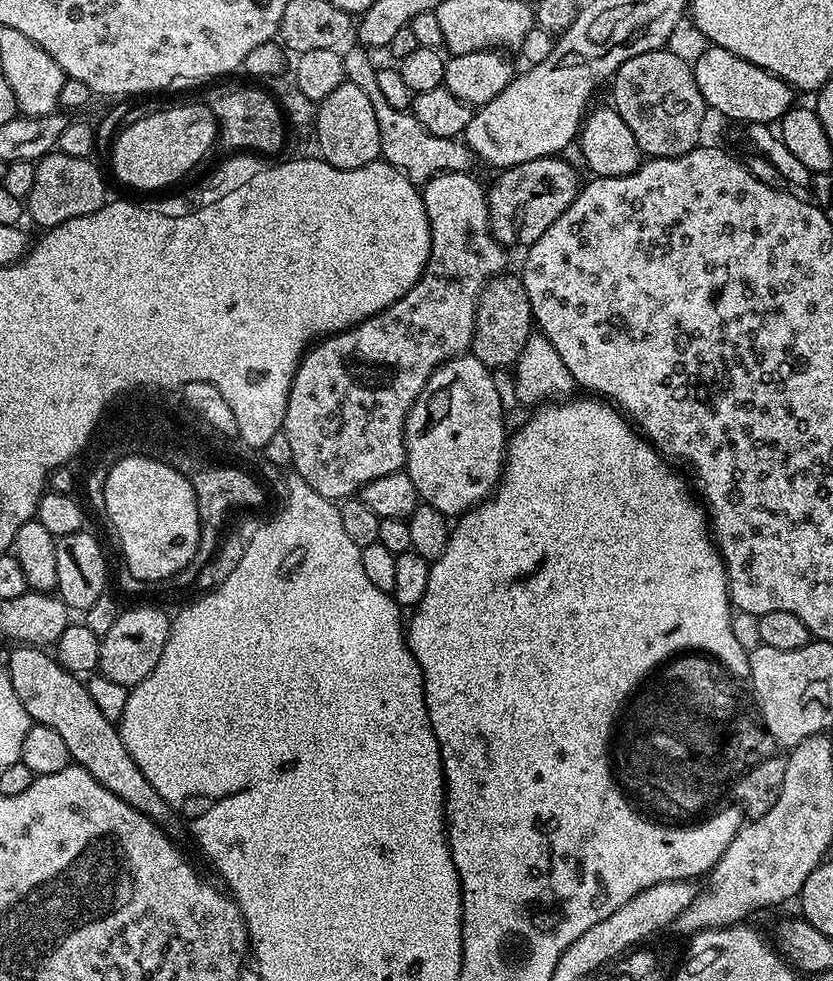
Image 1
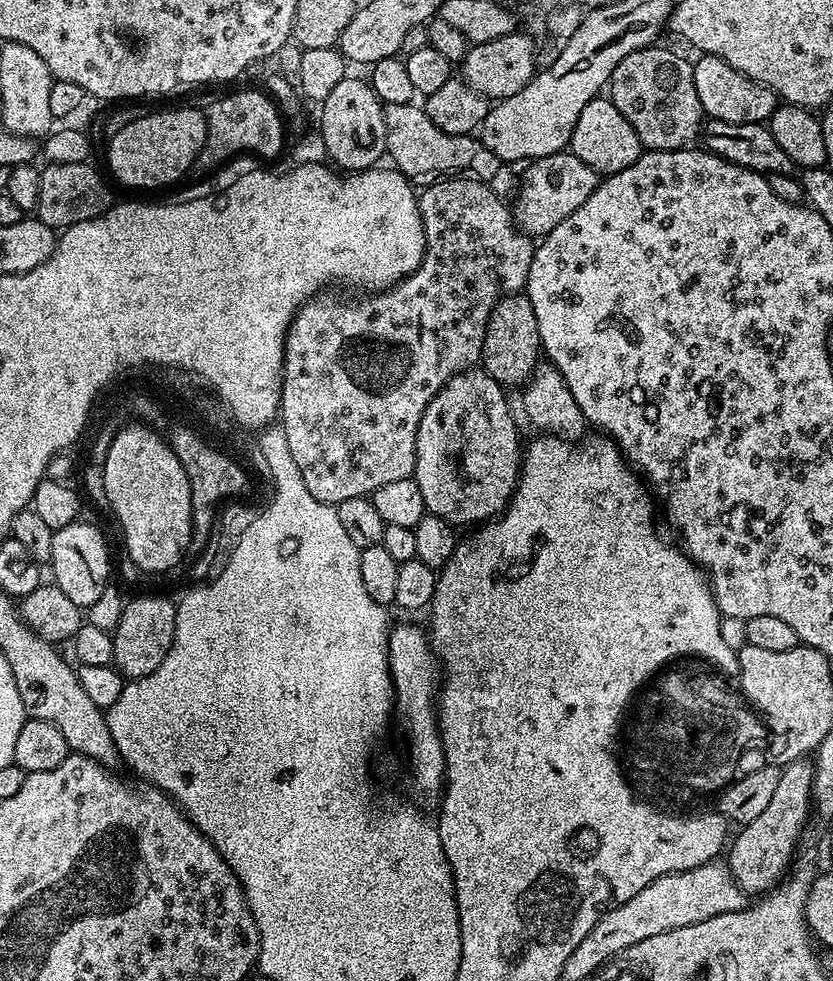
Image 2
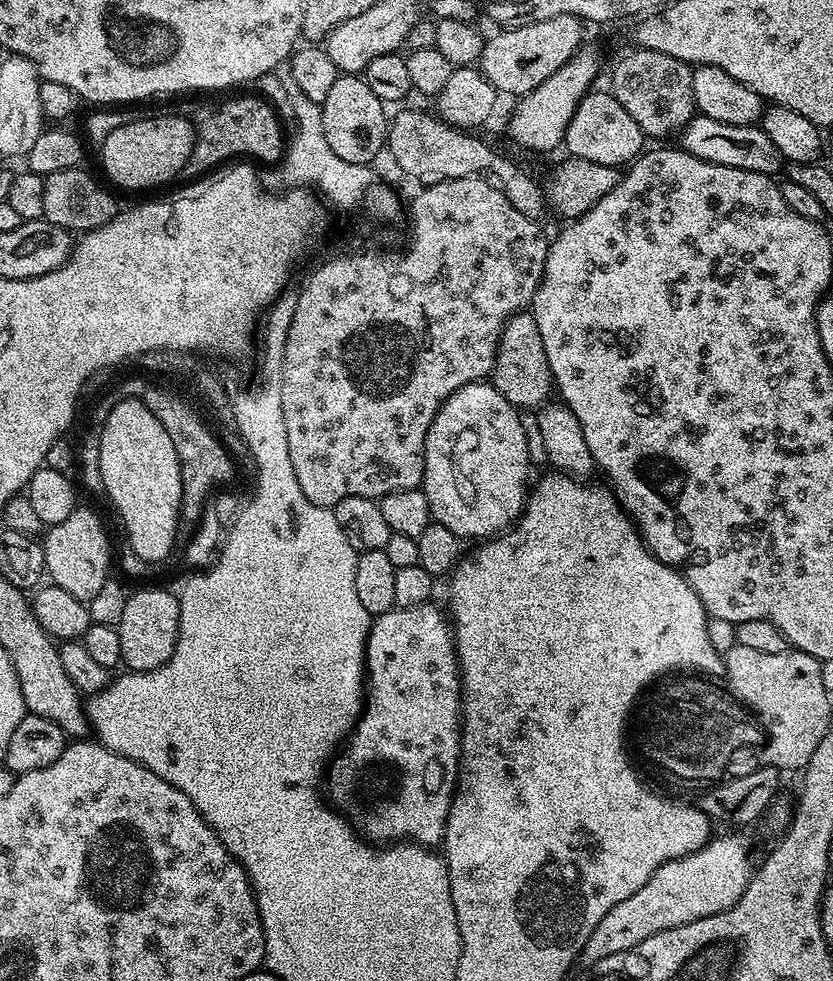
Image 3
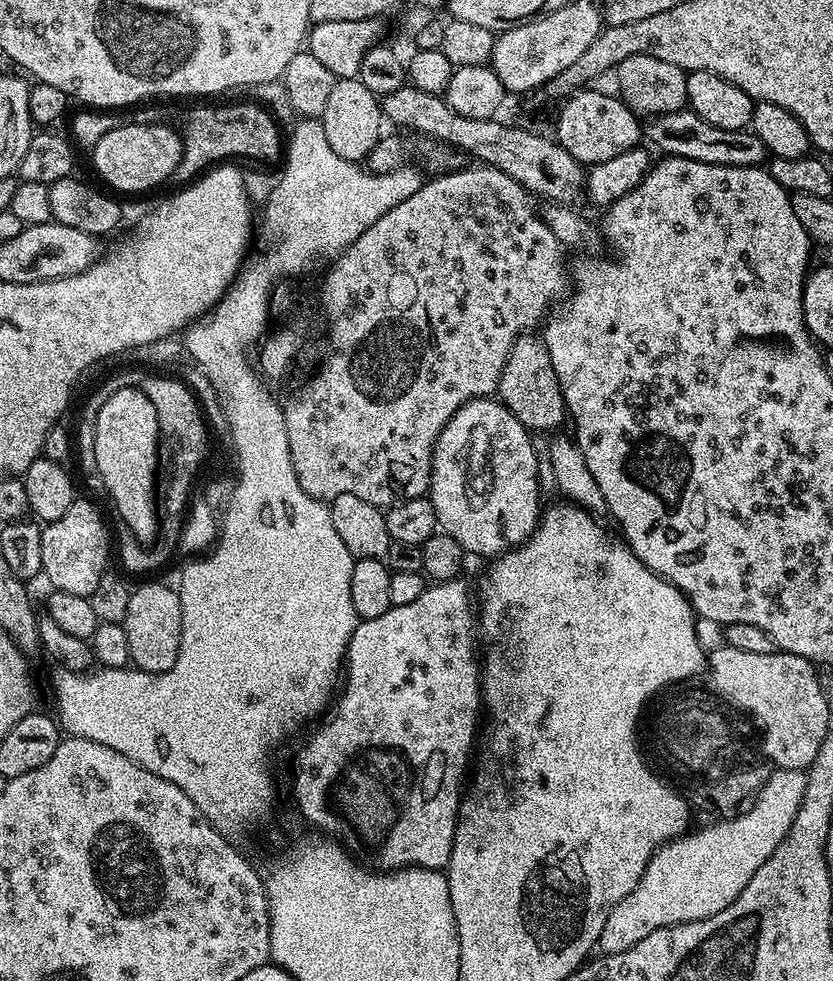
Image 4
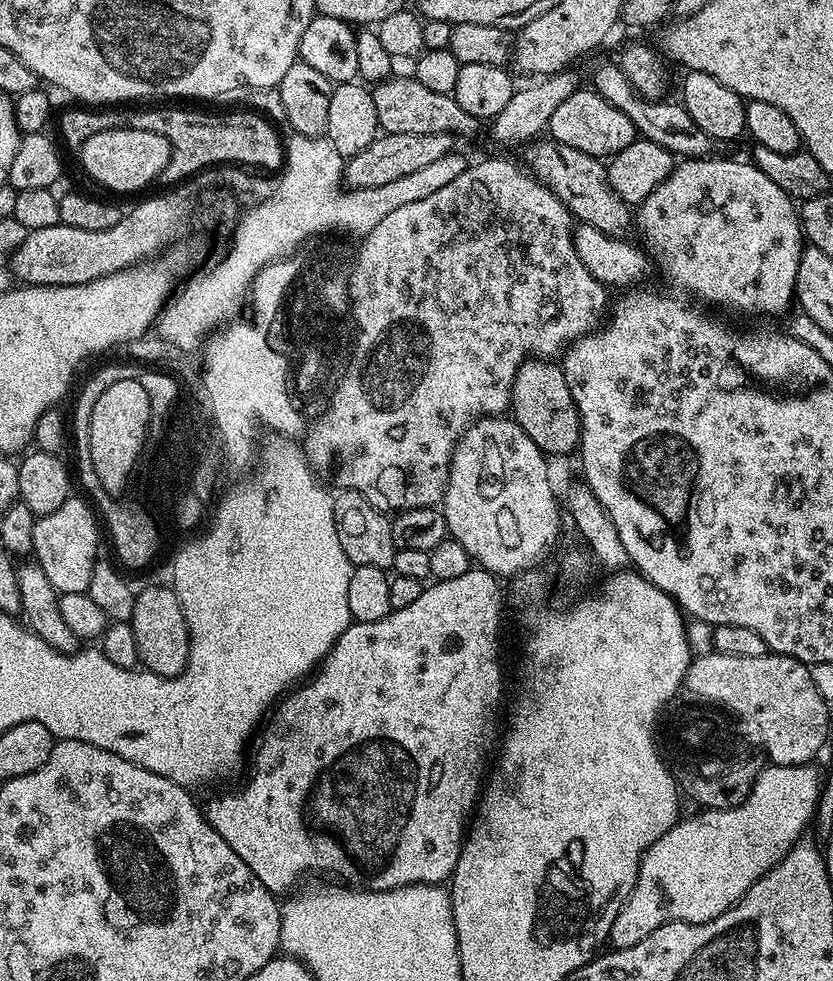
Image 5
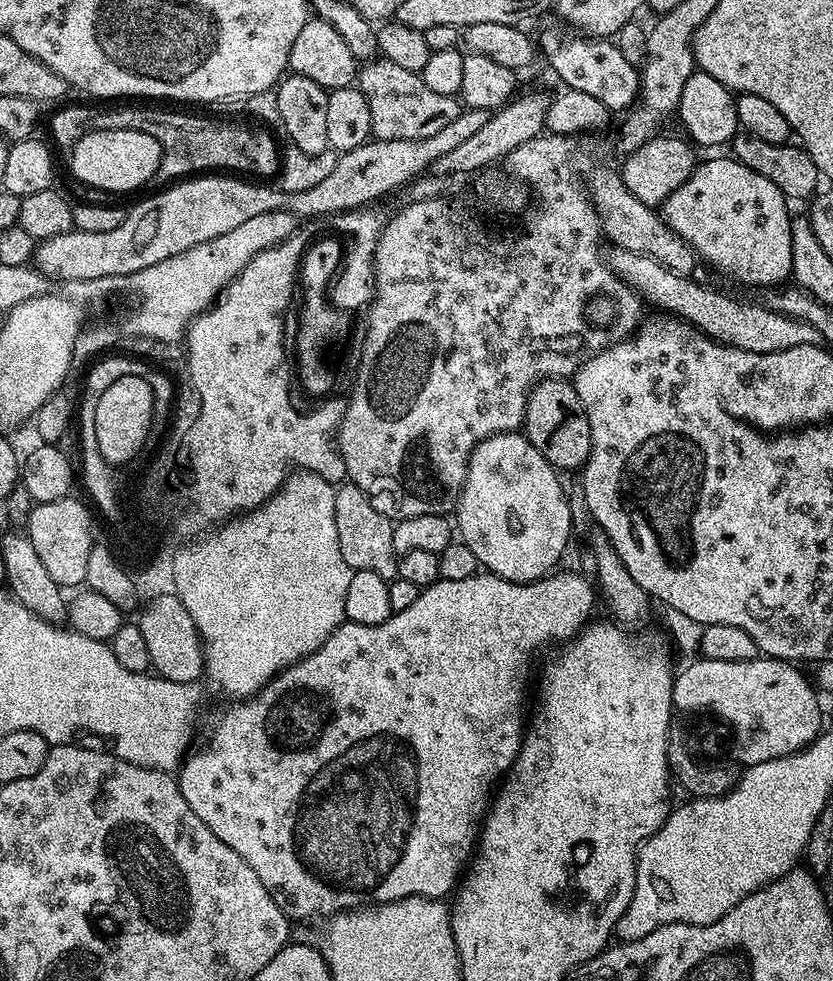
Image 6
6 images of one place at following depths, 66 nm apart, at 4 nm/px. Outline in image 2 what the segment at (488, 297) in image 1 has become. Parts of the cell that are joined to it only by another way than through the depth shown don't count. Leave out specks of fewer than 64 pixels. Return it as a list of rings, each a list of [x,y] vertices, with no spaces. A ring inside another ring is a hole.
[[[509,294],[500,301],[488,319],[486,338],[480,355],[483,371],[501,386],[524,386],[533,377],[542,360],[538,318],[534,318],[534,306],[530,306],[527,295]]]

